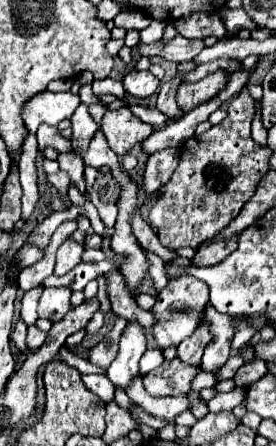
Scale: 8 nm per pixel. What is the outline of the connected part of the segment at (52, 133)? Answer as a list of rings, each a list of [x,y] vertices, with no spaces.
[[[49,124],[39,126],[39,130],[37,130],[37,140],[39,140],[39,148],[41,148],[41,150],[47,148],[47,146],[57,148],[59,152],[69,152],[69,150],[73,150],[73,148],[71,148],[71,142],[65,140],[65,138],[59,134],[59,130],[57,130],[55,126],[49,126]]]

